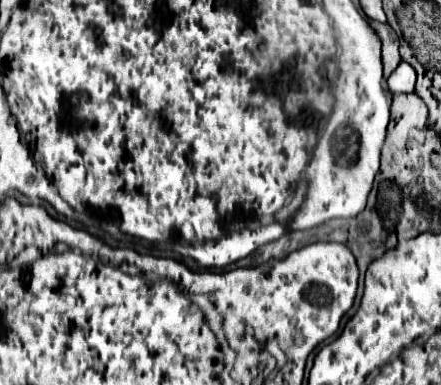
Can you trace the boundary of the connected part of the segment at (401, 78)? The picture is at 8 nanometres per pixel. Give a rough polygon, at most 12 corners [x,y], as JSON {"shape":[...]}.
{"shape":[[401,61],[389,75],[391,93],[415,91],[415,69]]}

